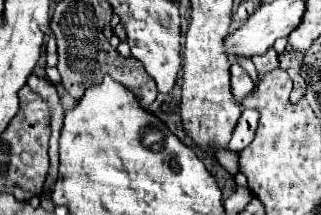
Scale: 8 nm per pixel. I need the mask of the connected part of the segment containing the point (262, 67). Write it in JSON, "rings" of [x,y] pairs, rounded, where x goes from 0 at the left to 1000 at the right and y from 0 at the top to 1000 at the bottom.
{"rings":[[[844,219],[826,256],[788,265],[788,293],[794,293],[794,312],[801,312],[807,340],[838,340],[838,330],[850,330],[857,312],[869,312],[869,274],[863,274],[863,247],[857,247],[850,219]]]}

